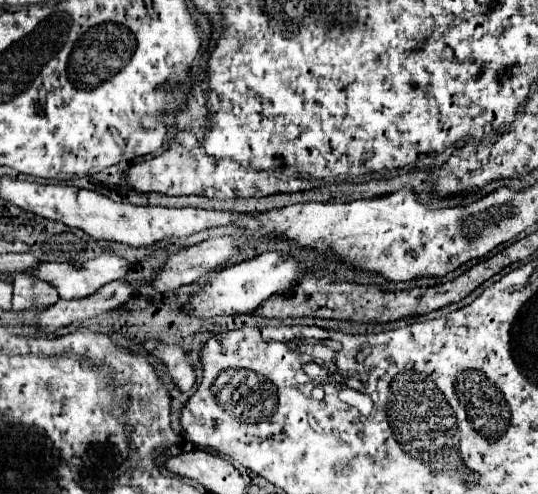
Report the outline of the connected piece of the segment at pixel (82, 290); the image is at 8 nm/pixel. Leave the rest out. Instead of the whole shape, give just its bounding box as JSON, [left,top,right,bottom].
[34,251,130,299]

